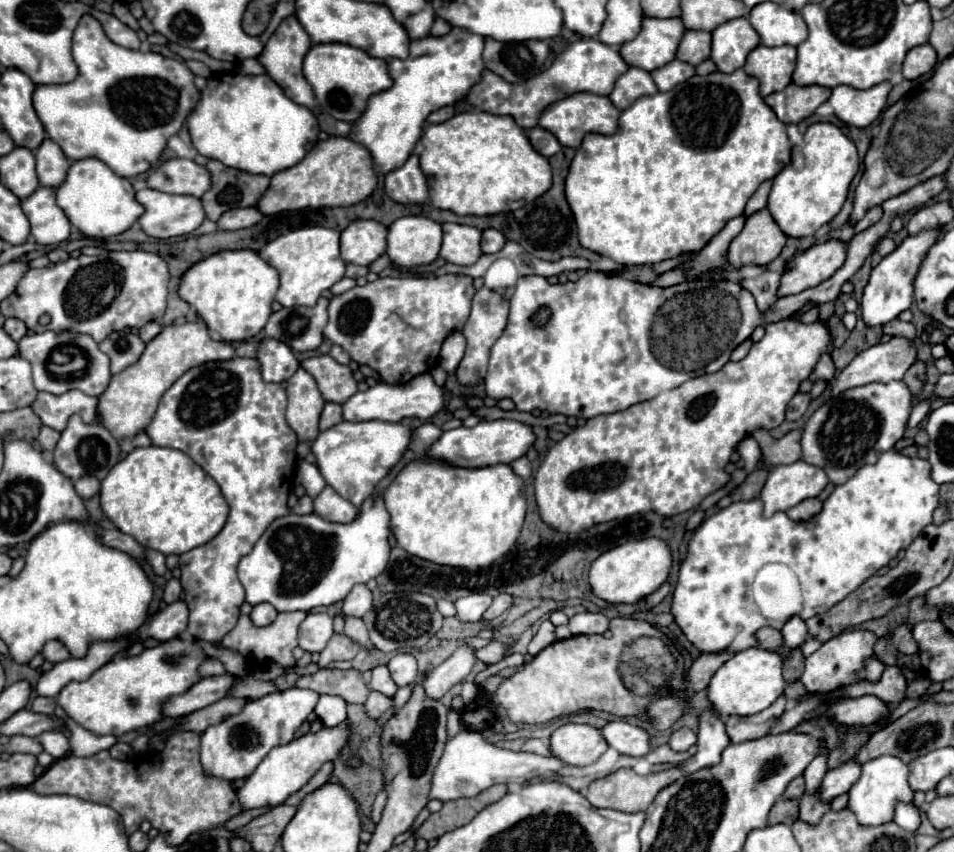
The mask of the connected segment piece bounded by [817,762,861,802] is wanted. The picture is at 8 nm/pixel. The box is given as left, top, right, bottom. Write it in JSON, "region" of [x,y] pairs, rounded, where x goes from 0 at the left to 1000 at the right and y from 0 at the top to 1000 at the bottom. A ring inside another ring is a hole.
{"region":[[[886,894],[884,899],[879,899],[877,904],[871,904],[865,908],[865,913],[861,915],[861,923],[858,923],[858,937],[861,941],[871,941],[875,934],[879,932],[886,932],[892,920],[900,913],[900,904],[903,899],[896,897],[896,894]]]}

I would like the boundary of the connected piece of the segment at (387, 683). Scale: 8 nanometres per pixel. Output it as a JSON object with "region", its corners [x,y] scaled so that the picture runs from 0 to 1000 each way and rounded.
{"region":[[[395,782],[395,784],[391,784],[389,810],[395,810],[395,812],[408,817],[408,819],[414,817],[414,812],[416,812],[416,803],[410,798],[406,782]]]}

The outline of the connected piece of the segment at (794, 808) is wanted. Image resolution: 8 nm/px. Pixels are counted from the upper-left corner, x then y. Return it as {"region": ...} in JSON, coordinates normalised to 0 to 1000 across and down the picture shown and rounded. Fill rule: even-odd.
{"region":[[[814,939],[806,953],[804,969],[812,969],[812,967],[829,969],[835,962],[835,958],[838,958],[835,939]]]}

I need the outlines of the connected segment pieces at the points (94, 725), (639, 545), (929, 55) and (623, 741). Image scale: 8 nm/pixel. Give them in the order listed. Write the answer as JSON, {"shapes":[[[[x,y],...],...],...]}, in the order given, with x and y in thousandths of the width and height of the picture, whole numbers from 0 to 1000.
{"shapes":[[[[181,749],[169,758],[154,761],[139,772],[116,775],[87,800],[72,800],[60,817],[60,826],[72,843],[100,862],[127,864],[135,857],[156,852],[167,845],[169,826],[183,815],[192,815],[209,798],[206,782],[215,775],[202,749]]],[[[674,631],[661,634],[643,646],[630,650],[619,669],[617,669],[617,685],[624,700],[640,709],[666,709],[674,704],[678,697],[687,695],[701,676],[703,667],[703,648],[701,641],[691,631]]],[[[974,52],[959,54],[957,59],[953,59],[953,63],[947,73],[947,92],[959,94],[959,92],[976,85],[980,73],[982,73],[982,63],[980,63],[978,54],[974,54]]],[[[653,845],[634,850],[630,854],[630,862],[640,878],[645,878],[655,887],[676,887],[678,883],[682,883],[680,862]]]]}

